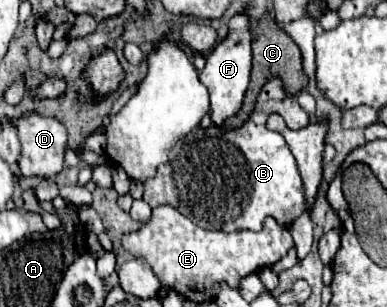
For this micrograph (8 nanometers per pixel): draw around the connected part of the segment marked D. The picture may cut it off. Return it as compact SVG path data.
M28 113L16 119L18 139L22 145L22 153L18 159L20 173L24 177L54 177L64 167L64 151L66 151L66 129L62 123L58 123L52 117L44 117L38 113Z

